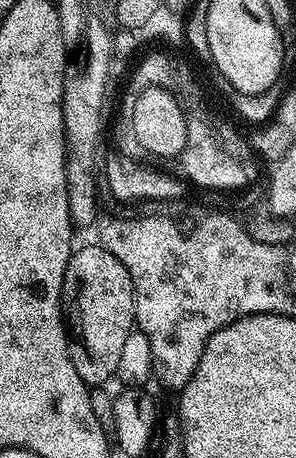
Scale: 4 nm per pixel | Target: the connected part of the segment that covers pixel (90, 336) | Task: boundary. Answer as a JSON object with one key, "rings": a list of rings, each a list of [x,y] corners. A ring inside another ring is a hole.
{"rings":[[[92,243],[74,250],[67,264],[63,280],[63,311],[65,324],[69,330],[69,348],[73,367],[77,367],[77,375],[81,375],[88,387],[103,387],[110,377],[117,374],[117,363],[121,363],[121,350],[125,339],[136,328],[135,323],[135,292],[129,279],[129,271],[106,249],[104,245]]]}

